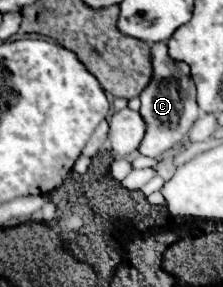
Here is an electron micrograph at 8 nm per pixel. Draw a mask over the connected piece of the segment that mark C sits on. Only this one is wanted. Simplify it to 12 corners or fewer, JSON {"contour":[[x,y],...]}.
{"contour":[[153,44],[139,154],[159,158],[199,118],[189,66]]}

